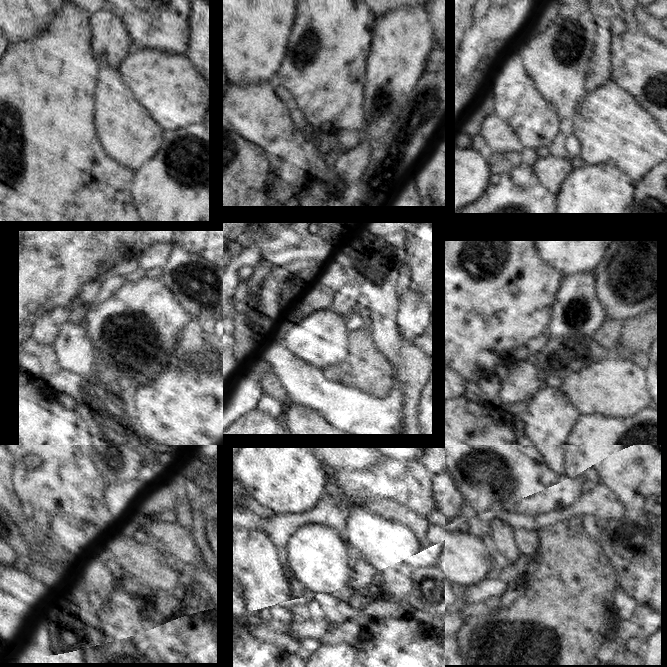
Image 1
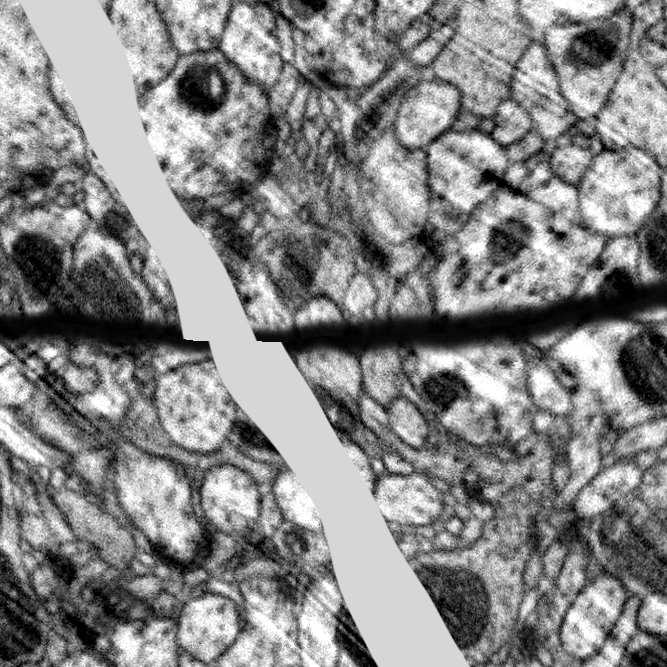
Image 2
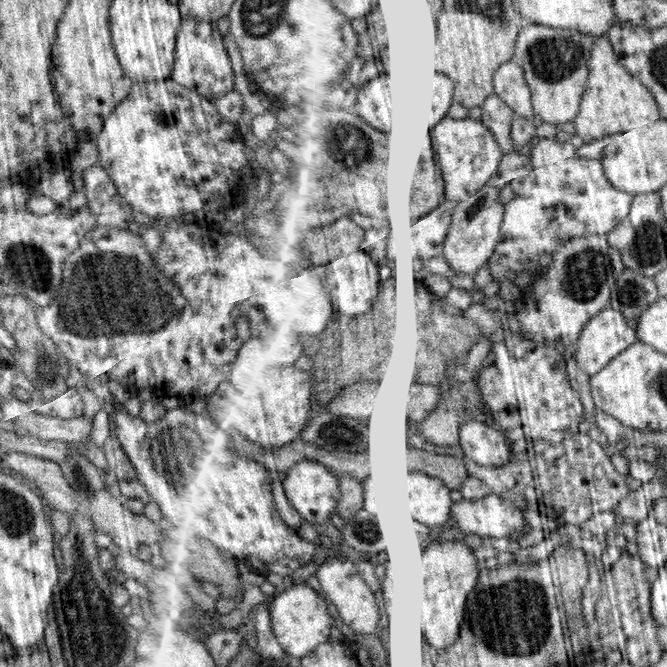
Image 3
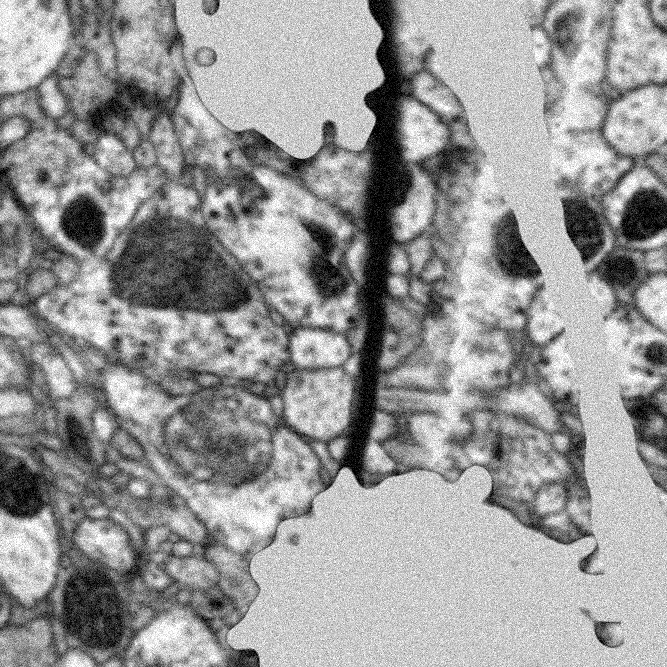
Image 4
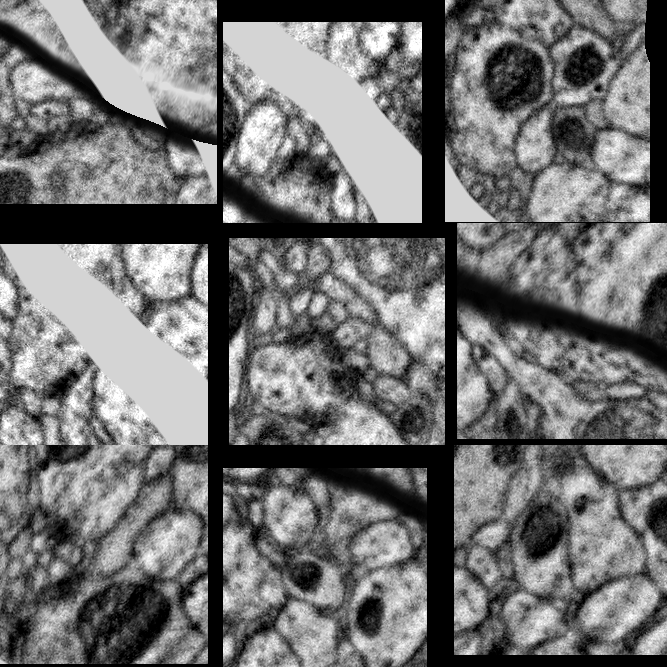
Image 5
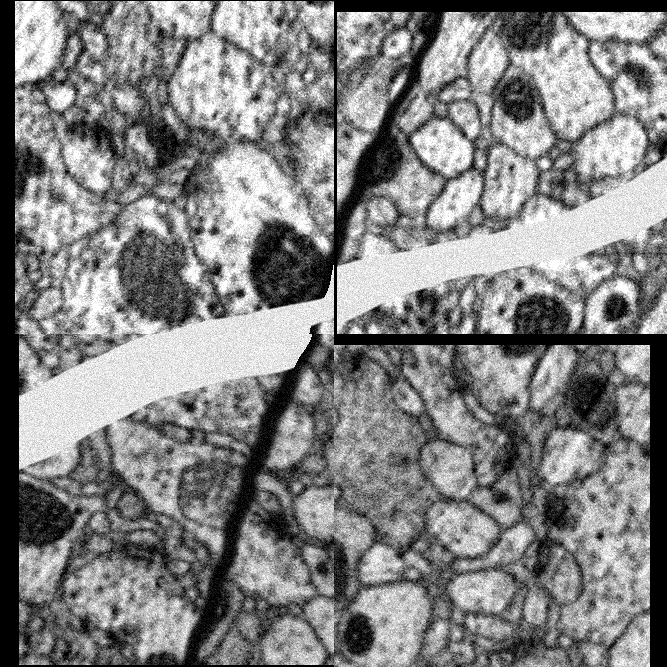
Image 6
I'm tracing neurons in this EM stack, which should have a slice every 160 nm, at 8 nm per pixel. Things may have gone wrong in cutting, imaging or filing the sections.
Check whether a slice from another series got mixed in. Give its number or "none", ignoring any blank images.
none

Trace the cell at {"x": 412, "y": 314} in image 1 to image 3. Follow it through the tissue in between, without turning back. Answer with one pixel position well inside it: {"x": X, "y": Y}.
{"x": 476, "y": 220}

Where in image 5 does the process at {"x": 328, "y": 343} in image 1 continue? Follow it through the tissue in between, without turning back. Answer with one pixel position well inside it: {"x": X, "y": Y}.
{"x": 261, "y": 135}

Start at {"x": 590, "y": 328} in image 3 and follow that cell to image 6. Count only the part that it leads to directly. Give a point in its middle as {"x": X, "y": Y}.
{"x": 548, "y": 388}

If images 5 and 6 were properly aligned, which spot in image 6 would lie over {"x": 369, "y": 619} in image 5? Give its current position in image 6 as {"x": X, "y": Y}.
{"x": 351, "y": 636}

